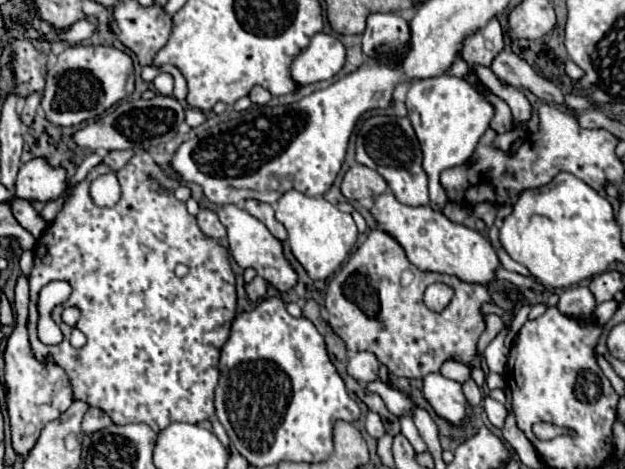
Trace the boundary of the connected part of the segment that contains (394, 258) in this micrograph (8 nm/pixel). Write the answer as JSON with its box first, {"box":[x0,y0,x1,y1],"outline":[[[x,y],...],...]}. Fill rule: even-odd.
{"box":[325,228,491,378],"outline":[[[375,228],[369,232],[367,240],[351,254],[351,258],[341,266],[339,272],[335,272],[333,280],[327,286],[327,296],[325,296],[325,308],[329,312],[329,324],[335,330],[335,334],[347,344],[349,352],[361,352],[369,350],[377,356],[377,360],[387,366],[387,370],[395,376],[405,376],[405,378],[425,378],[431,372],[439,372],[441,364],[445,360],[457,360],[467,366],[479,366],[477,358],[477,340],[481,332],[485,330],[485,320],[481,314],[481,304],[491,302],[491,296],[485,286],[481,284],[469,284],[463,282],[455,276],[449,274],[433,274],[433,272],[423,272],[415,268],[403,248],[383,230]],[[405,270],[413,272],[413,282],[409,286],[399,286],[399,276]],[[433,282],[443,282],[455,290],[449,306],[441,312],[433,312],[423,304],[423,292],[429,284]]]}

